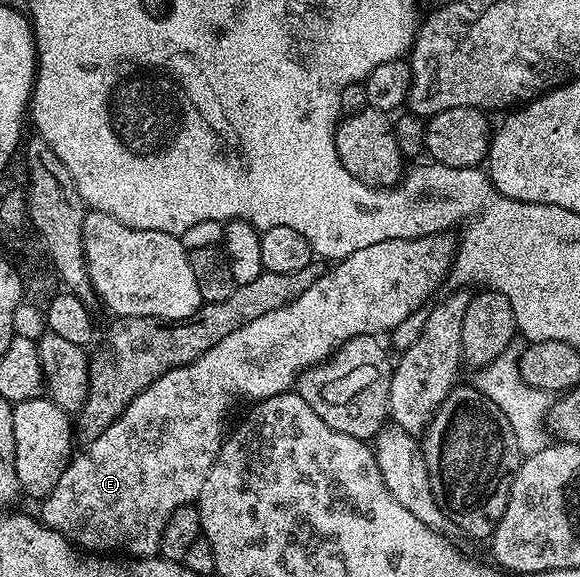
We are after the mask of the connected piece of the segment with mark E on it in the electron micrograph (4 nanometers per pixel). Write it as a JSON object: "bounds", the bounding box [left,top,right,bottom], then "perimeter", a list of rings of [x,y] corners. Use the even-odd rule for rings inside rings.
{"bounds":[39,231,455,559],"perimeter":[[[449,231],[432,233],[426,237],[416,237],[415,239],[383,239],[383,243],[375,243],[371,247],[363,247],[363,251],[355,251],[351,255],[347,255],[342,261],[336,262],[330,268],[333,269],[330,273],[322,272],[318,275],[315,283],[311,283],[311,287],[307,287],[307,291],[303,291],[291,303],[287,303],[283,307],[275,307],[275,311],[267,311],[267,315],[259,315],[259,319],[251,319],[251,323],[231,331],[231,335],[227,335],[227,339],[219,339],[219,343],[215,343],[215,347],[211,347],[211,351],[199,355],[199,359],[167,371],[164,375],[152,381],[140,395],[134,397],[133,402],[113,420],[111,427],[107,427],[107,431],[103,431],[103,435],[99,435],[99,439],[95,439],[95,443],[84,446],[70,460],[69,465],[59,479],[59,483],[55,483],[55,487],[40,502],[41,513],[39,512],[39,520],[41,524],[46,525],[48,529],[63,533],[68,541],[73,542],[74,545],[85,551],[117,551],[113,549],[126,549],[129,552],[126,554],[133,559],[158,556],[163,527],[167,523],[167,519],[171,519],[171,515],[179,507],[192,505],[196,502],[197,496],[201,493],[201,484],[207,479],[215,459],[221,453],[221,442],[227,436],[225,408],[228,407],[229,400],[232,397],[250,397],[250,402],[256,403],[258,401],[266,401],[269,397],[274,397],[280,393],[290,392],[296,386],[298,373],[303,372],[304,369],[310,369],[312,365],[318,365],[326,357],[332,357],[333,350],[337,348],[340,342],[347,339],[355,339],[355,335],[377,337],[382,335],[381,333],[387,332],[388,329],[399,328],[440,287],[441,281],[443,285],[443,282],[449,276],[449,270],[453,268],[454,252],[455,237]]]}

